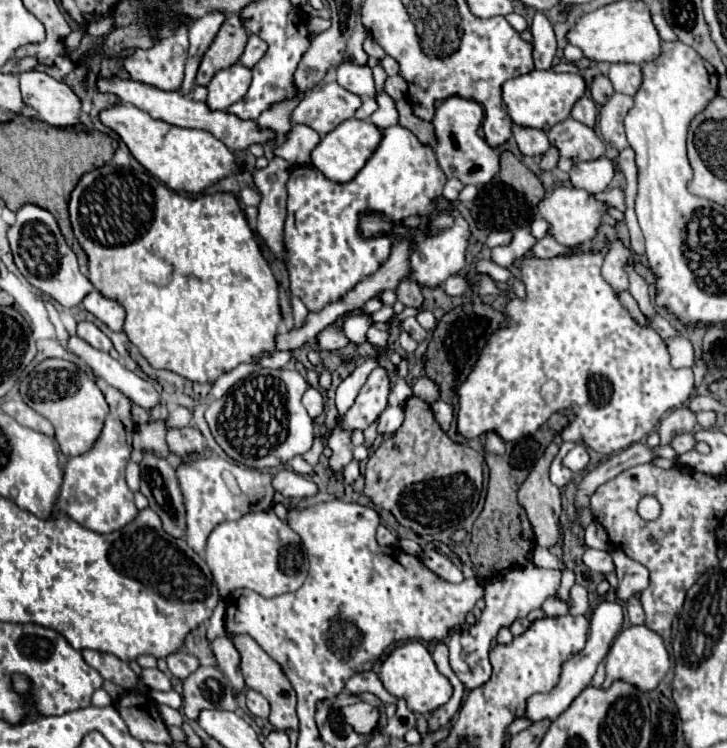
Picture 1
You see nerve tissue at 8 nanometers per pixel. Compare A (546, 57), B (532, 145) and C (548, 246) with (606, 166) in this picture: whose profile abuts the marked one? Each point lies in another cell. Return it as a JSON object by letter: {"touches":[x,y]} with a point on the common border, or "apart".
{"A":"apart","B":"apart","C":"apart"}

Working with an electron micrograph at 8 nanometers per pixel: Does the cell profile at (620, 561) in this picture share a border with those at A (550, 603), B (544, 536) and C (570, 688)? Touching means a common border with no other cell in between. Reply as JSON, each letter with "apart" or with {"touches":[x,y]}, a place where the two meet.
{"A":"apart","B":"apart","C":{"touches":[617,600]}}

